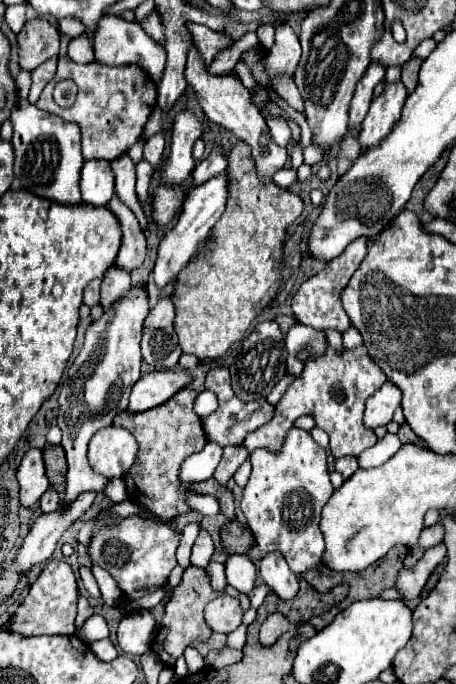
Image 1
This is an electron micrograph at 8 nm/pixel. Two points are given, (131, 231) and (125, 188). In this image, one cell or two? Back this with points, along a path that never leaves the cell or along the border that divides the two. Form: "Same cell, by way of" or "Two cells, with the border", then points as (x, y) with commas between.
Two cells, with the border (115, 195), (118, 197), (118, 200), (121, 200), (122, 204), (126, 205), (126, 208), (133, 211), (141, 231), (145, 234)

